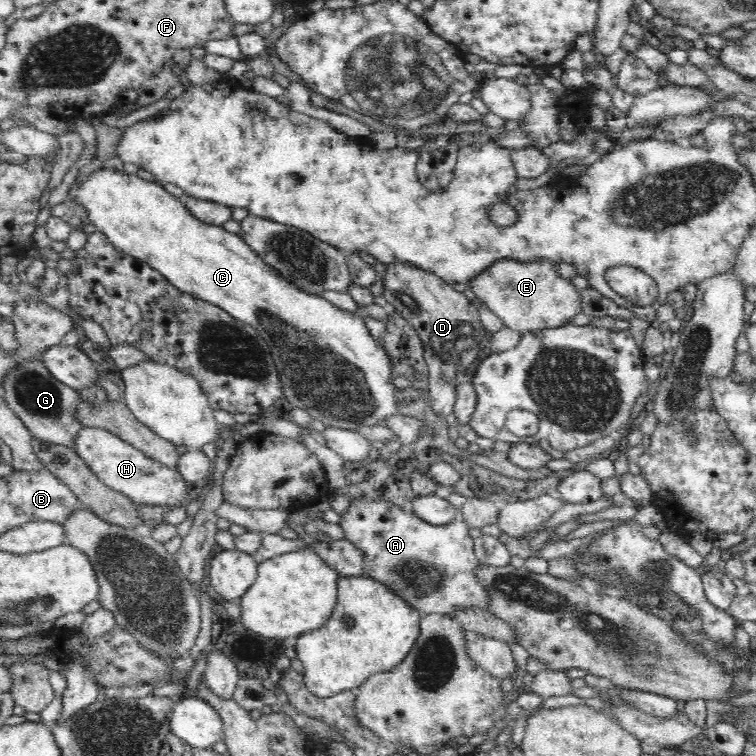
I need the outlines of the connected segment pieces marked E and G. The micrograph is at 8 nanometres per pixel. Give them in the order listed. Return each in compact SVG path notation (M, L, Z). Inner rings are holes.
M501 259L471 279L470 288L482 304L502 318L503 326L522 333L558 328L567 325L582 312L582 301L580 290L576 289L570 278L558 273L557 265L547 259L530 263Z
M22 360L22 363L10 368L3 380L2 393L7 406L19 416L33 437L75 451L74 438L84 427L77 419L77 408L81 403L79 392L56 380L43 362Z

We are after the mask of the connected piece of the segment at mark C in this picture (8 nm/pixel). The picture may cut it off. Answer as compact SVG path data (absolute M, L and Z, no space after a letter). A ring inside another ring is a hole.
M102 170L92 174L78 190L72 190L70 196L82 202L90 222L118 251L146 262L183 293L218 305L236 320L254 327L269 345L278 370L283 408L302 408L325 427L353 431L362 426L385 424L390 417L400 414L396 399L400 388L393 383L395 376L390 353L384 349L384 342L379 343L378 338L370 334L364 317L358 312L346 311L320 295L301 290L263 262L238 233L196 219L179 198L164 189L163 184L143 180L135 174L124 174L124 171Z

